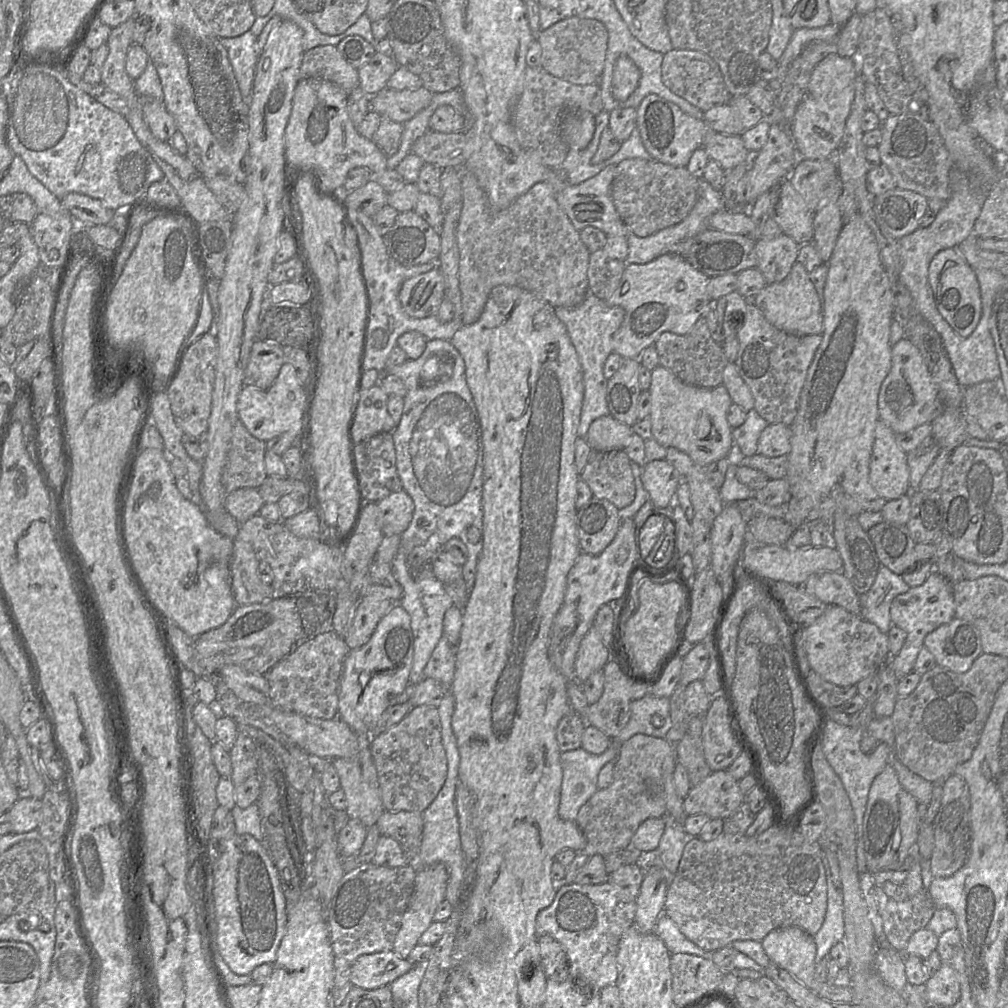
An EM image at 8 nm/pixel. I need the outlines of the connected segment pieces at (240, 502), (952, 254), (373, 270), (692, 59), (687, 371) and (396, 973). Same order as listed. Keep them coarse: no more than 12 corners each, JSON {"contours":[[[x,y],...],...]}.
{"contours":[[[239,488],[224,508],[240,523],[264,504],[257,488]],[[957,247],[928,279],[937,310],[961,337],[982,313],[975,270]],[[349,209],[369,303],[383,297],[389,254],[372,217]],[[703,52],[664,54],[662,81],[703,112],[731,97]],[[699,317],[663,332],[660,365],[687,384],[716,387],[729,362]],[[393,950],[359,956],[350,982],[388,986],[414,966]]]}

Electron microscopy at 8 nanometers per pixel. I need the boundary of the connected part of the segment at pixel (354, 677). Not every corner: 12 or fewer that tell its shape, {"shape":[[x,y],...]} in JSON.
{"shape":[[392,604],[348,651],[338,717],[376,731],[409,685],[410,616]]}

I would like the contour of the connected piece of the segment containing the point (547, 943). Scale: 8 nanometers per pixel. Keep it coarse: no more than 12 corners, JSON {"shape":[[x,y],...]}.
{"shape":[[550,935],[538,937],[547,979],[570,977],[567,953]]}

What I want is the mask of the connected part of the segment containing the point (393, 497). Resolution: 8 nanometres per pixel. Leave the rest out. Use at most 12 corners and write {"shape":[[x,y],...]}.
{"shape":[[402,489],[377,502],[384,536],[409,526],[414,502]]}

